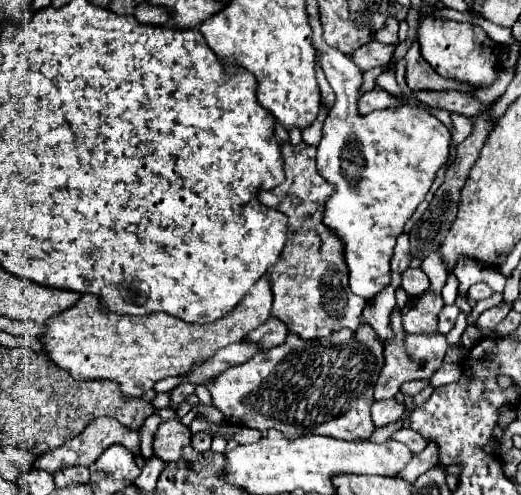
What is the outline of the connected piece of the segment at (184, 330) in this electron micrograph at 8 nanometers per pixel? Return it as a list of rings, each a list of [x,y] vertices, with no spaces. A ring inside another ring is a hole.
[[[262,276],[236,306],[236,316],[228,314],[214,324],[204,326],[188,324],[168,314],[102,314],[98,306],[98,296],[82,294],[76,306],[52,316],[44,324],[44,332],[38,338],[44,354],[52,366],[66,370],[74,380],[116,380],[126,396],[142,396],[158,380],[186,374],[192,364],[208,360],[216,350],[232,342],[240,342],[250,330],[264,324],[272,308],[272,288],[268,278]]]

